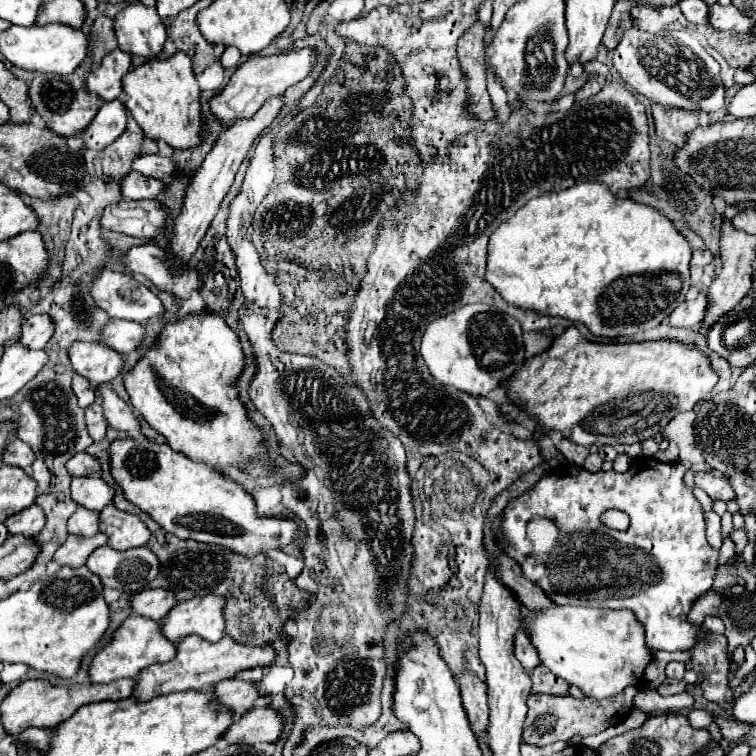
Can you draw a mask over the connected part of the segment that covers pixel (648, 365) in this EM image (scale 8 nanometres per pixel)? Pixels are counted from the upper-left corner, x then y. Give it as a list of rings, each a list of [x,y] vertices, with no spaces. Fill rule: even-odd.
[[[570,326],[558,336],[552,346],[530,358],[510,382],[506,382],[506,396],[512,404],[526,402],[526,412],[540,424],[544,432],[558,430],[566,438],[582,446],[592,444],[636,444],[654,438],[662,428],[682,412],[692,410],[704,400],[718,382],[718,374],[710,366],[710,358],[680,340],[662,338],[628,344],[600,344],[586,340],[576,326]]]

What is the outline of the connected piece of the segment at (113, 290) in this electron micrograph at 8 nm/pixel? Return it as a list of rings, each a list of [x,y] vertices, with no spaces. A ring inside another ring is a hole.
[[[104,270],[92,286],[94,302],[110,314],[110,318],[124,318],[132,322],[148,322],[154,316],[164,314],[160,298],[138,284],[130,274]]]

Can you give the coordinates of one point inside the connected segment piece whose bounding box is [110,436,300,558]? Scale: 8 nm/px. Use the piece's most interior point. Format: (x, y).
(188, 499)

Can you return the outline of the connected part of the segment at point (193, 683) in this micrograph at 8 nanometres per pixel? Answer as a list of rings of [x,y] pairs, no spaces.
[[[192,634],[184,638],[182,642],[178,642],[178,654],[174,660],[154,664],[136,676],[138,686],[134,686],[134,696],[138,700],[152,700],[160,694],[174,694],[174,692],[184,692],[190,688],[210,690],[218,682],[226,678],[234,678],[242,670],[256,668],[256,666],[270,666],[274,660],[276,660],[276,650],[272,648],[272,644],[248,646],[248,644],[236,642],[230,636],[224,636],[218,642],[206,642],[204,638]]]

